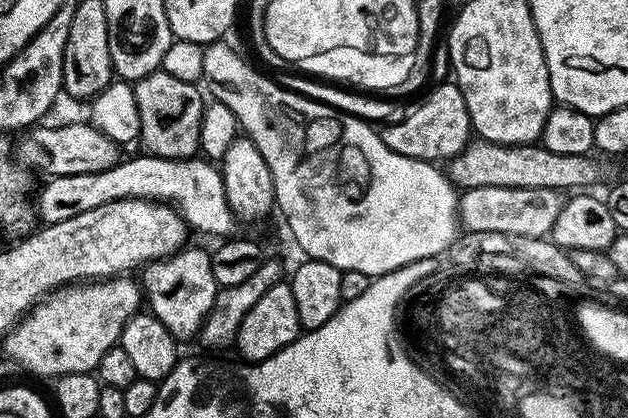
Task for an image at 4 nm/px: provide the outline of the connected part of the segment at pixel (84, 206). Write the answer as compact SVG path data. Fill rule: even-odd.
M153 155L141 156L130 157L127 161L126 158L119 160L118 164L108 167L108 171L49 178L45 182L47 185L43 189L41 186L36 193L37 216L47 225L64 223L64 219L72 219L72 215L92 211L92 207L100 207L116 199L144 199L174 206L191 230L211 233L217 239L233 234L230 232L234 229L236 218L226 198L217 164L197 156L188 157L185 161Z

